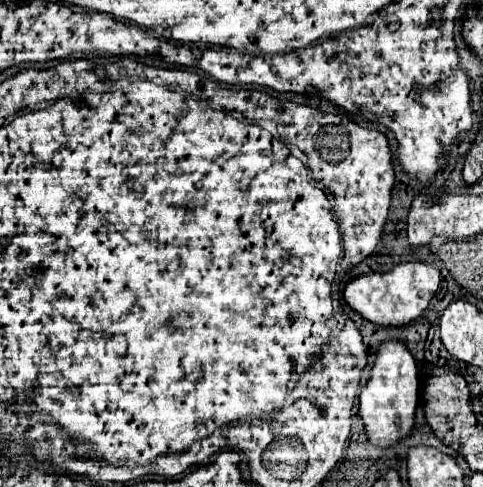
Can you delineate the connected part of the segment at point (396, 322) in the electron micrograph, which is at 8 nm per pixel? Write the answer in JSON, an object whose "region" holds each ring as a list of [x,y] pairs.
{"region":[[[406,262],[394,266],[388,272],[358,276],[346,286],[344,298],[350,304],[350,308],[356,310],[364,320],[376,326],[400,328],[412,324],[426,312],[438,286],[440,286],[440,272],[434,266],[422,262]]]}

